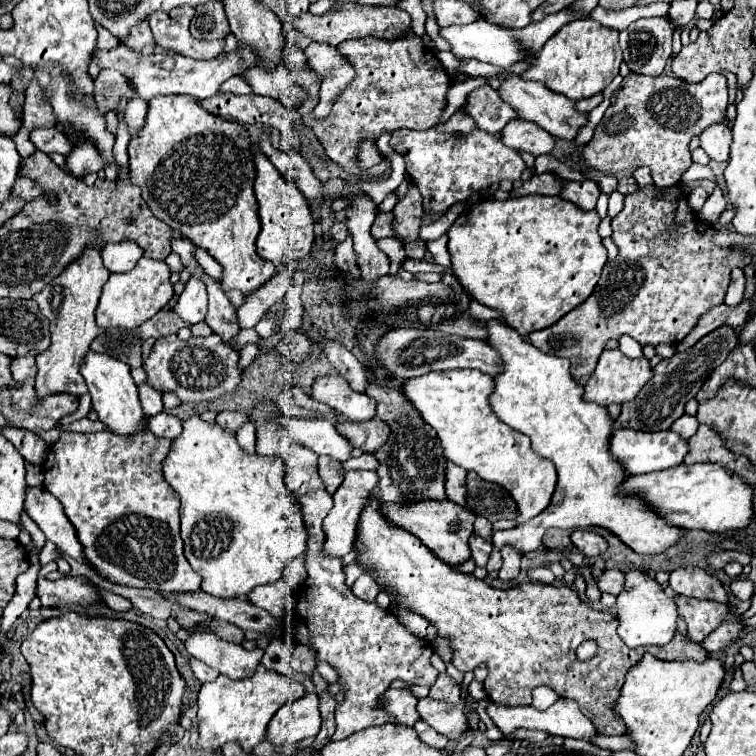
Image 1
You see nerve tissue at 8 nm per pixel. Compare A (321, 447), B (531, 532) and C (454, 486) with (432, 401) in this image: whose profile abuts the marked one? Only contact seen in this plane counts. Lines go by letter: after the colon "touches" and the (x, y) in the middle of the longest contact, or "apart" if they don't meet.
A: apart
B: touches (531, 448)
C: touches (456, 464)

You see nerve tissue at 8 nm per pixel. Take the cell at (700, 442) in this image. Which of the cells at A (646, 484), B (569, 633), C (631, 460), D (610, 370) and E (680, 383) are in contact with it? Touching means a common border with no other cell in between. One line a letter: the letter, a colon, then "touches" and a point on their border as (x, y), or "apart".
A: touches (712, 462)
B: apart
C: touches (687, 451)
D: apart
E: apart

